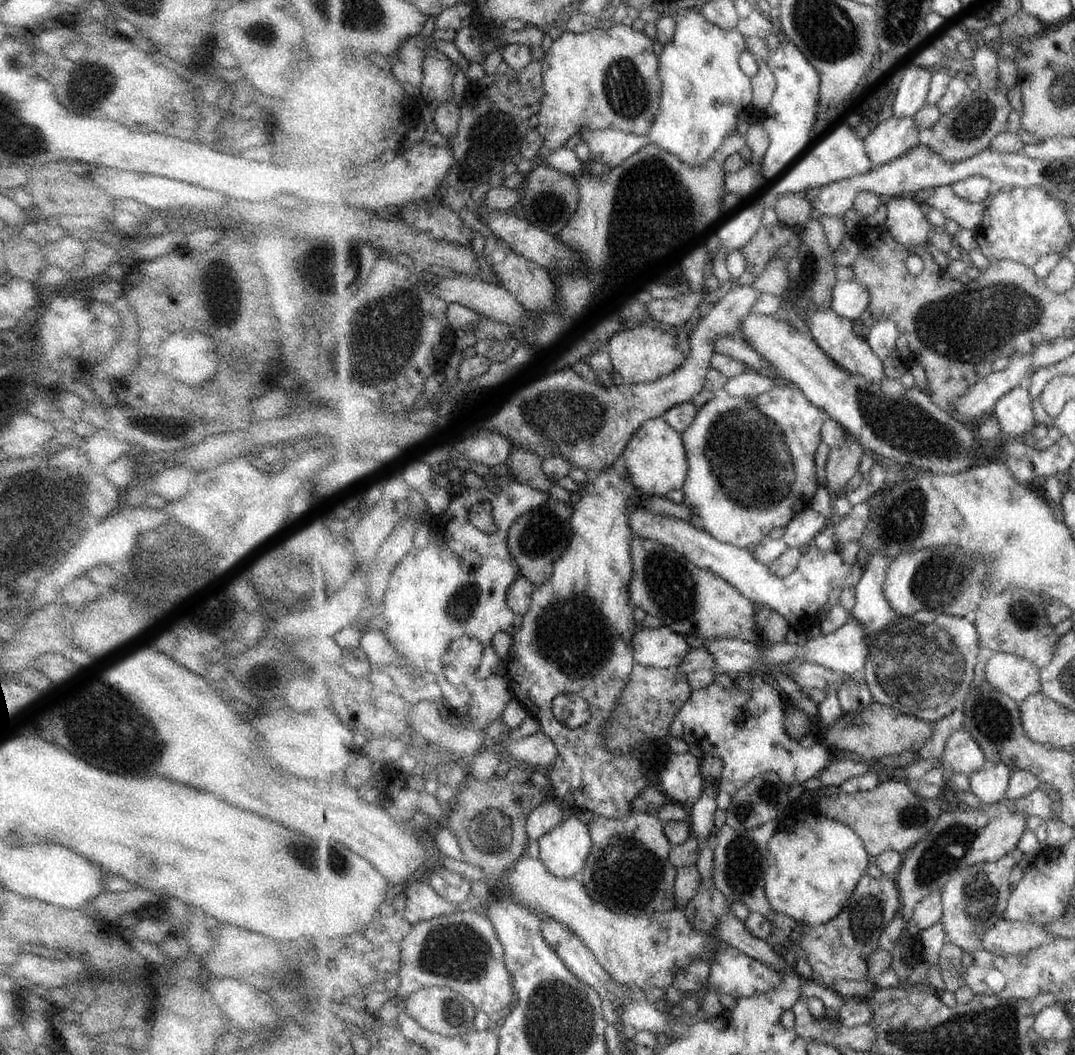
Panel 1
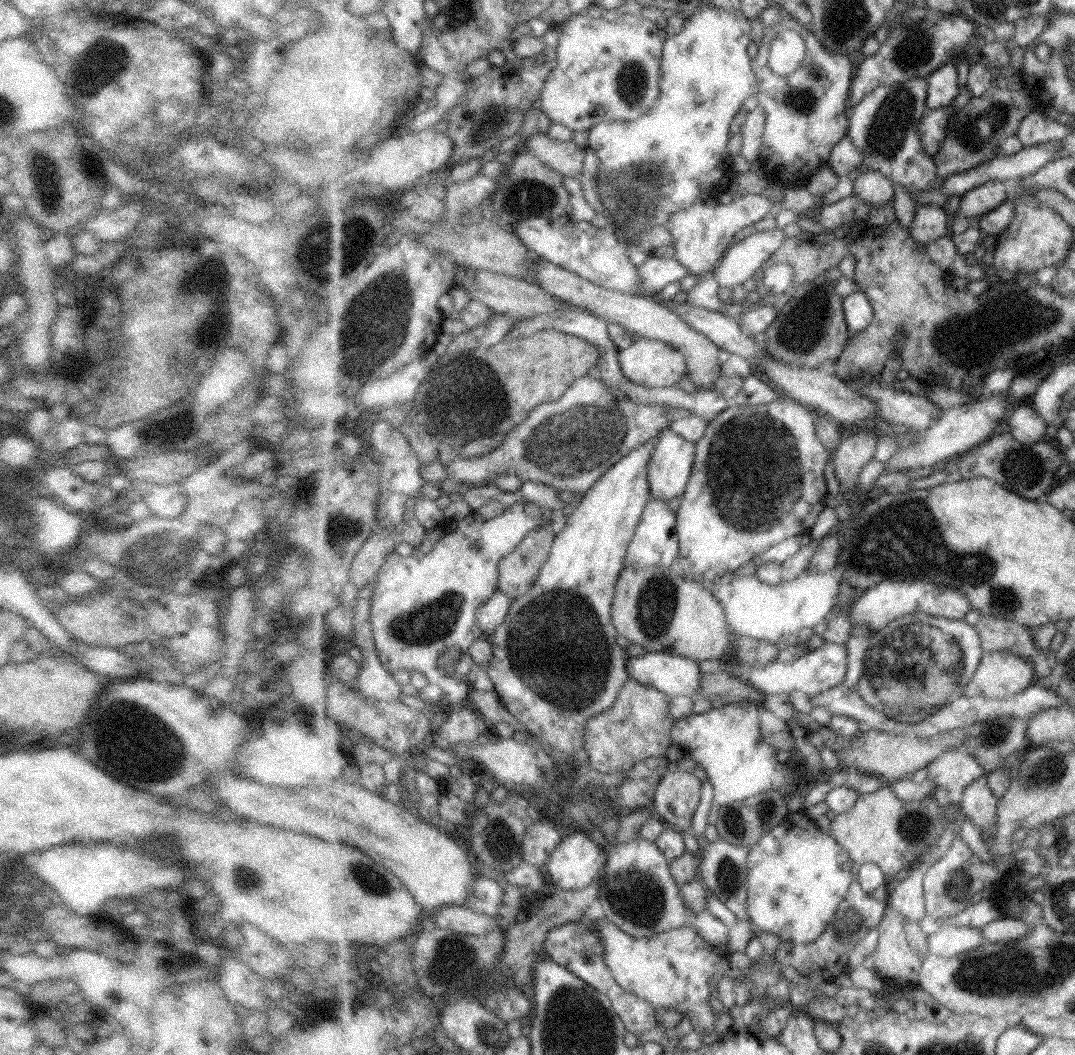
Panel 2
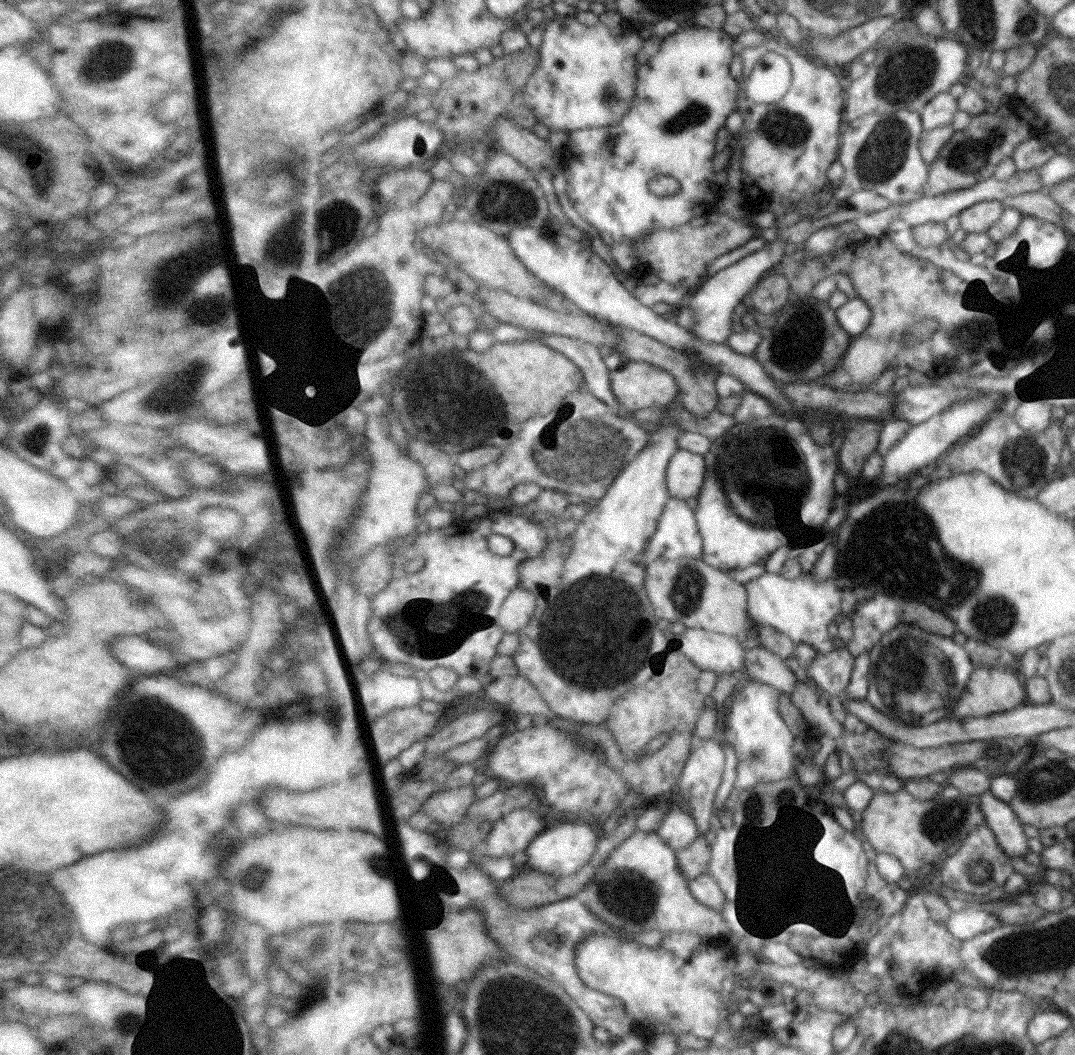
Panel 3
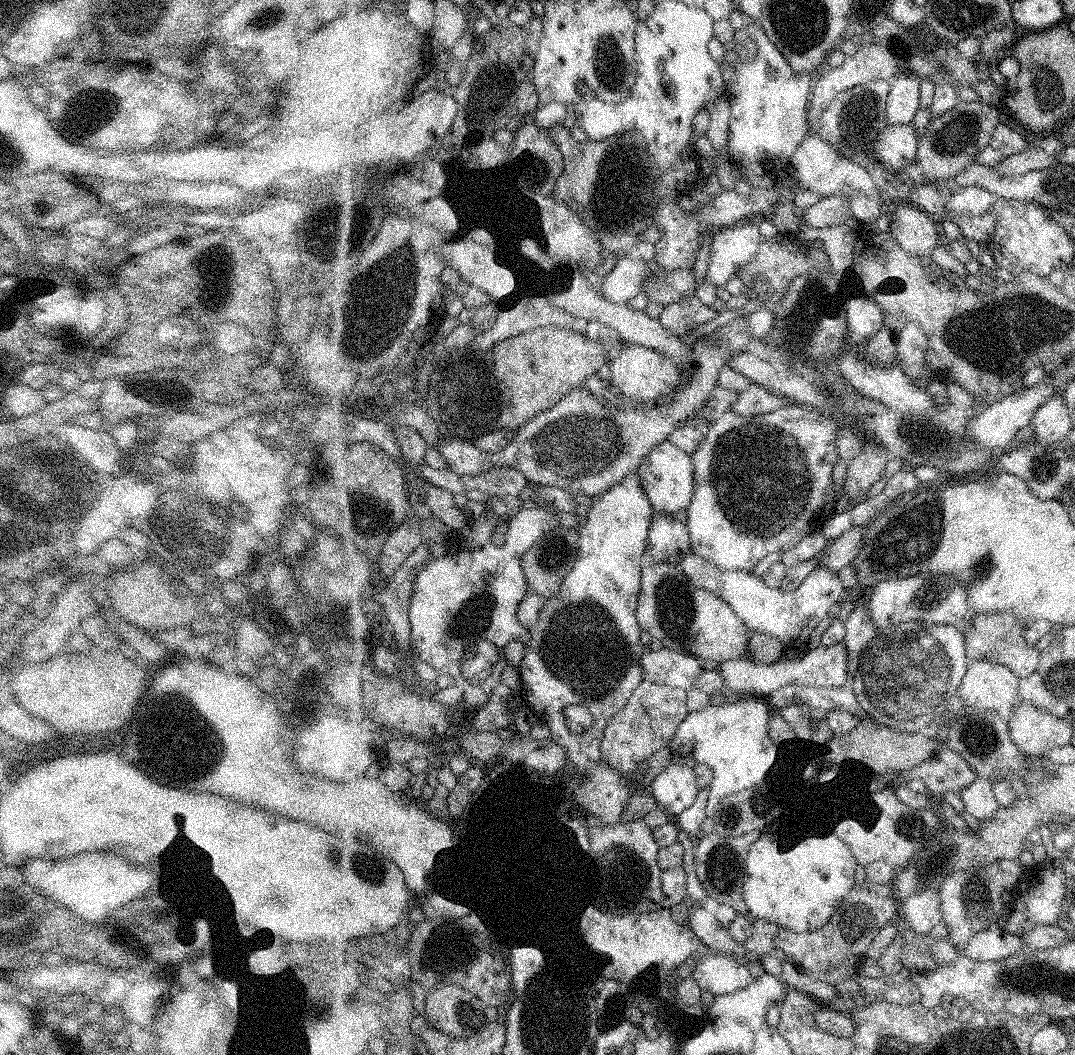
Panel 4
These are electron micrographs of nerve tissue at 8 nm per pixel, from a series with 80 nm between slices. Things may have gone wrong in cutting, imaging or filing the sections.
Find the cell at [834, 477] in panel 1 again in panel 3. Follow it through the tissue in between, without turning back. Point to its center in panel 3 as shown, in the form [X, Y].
[864, 441]

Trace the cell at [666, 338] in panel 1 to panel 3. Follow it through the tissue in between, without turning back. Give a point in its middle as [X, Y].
[641, 385]

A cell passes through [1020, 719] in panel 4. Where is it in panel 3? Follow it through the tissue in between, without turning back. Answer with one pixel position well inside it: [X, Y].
[1074, 742]

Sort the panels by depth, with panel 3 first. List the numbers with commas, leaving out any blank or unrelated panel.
3, 2, 4, 1

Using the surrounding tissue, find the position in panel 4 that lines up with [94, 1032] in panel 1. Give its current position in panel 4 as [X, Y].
[104, 1036]

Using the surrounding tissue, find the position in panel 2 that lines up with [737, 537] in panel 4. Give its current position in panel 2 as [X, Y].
[731, 528]

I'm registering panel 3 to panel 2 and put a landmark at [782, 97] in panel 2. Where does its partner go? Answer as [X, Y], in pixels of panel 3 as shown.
[770, 121]

